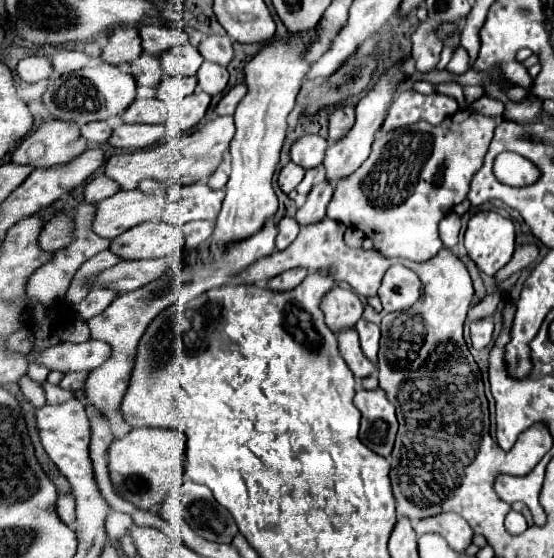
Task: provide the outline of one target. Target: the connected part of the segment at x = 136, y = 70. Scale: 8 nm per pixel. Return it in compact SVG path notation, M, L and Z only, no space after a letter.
M141 53L139 61L135 63L129 63L133 67L133 75L135 75L135 81L139 85L147 85L147 87L155 87L161 77L163 77L163 69L159 65L159 59L149 55L149 53Z

